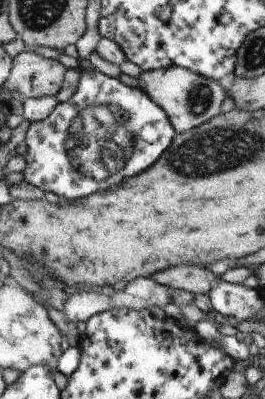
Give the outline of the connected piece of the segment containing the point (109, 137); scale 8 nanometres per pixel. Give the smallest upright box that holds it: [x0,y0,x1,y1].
[22,69,178,201]

